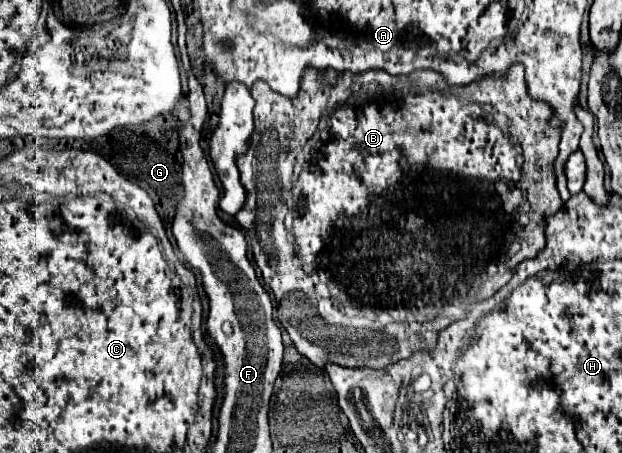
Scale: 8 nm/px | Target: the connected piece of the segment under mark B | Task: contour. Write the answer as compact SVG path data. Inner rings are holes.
M512 65L508 69L508 73L502 75L486 75L470 85L448 85L444 81L444 77L438 71L412 71L408 77L406 75L390 75L382 69L368 69L364 73L346 73L346 71L334 71L334 69L312 69L308 67L302 75L302 83L300 83L300 91L294 99L286 99L284 95L272 91L266 81L256 81L250 89L256 107L254 107L254 133L248 141L248 151L238 157L236 165L240 171L240 181L246 189L246 203L240 209L240 213L236 213L236 221L240 223L242 229L246 229L250 239L272 239L272 251L264 251L262 245L256 241L252 245L254 251L254 259L256 265L260 267L266 285L272 289L278 305L278 321L280 325L288 331L292 343L296 345L298 353L302 353L304 357L308 357L316 367L322 367L326 363L338 363L342 367L386 367L390 363L396 363L404 357L410 357L414 351L430 351L436 345L438 333L442 329L446 329L450 323L464 319L468 313L468 305L448 305L450 297L458 297L464 303L472 303L472 301L480 301L480 299L488 299L490 295L494 295L500 287L504 287L510 277L512 271L516 269L518 263L522 263L524 259L532 259L536 257L538 251L532 249L534 241L530 241L530 245L524 245L524 231L526 231L526 221L530 217L530 207L524 203L526 193L532 191L532 175L534 173L552 173L552 161L556 151L556 143L560 139L560 129L548 125L552 121L554 109L552 105L548 105L546 101L536 101L532 99L532 95L528 93L526 87L526 79L524 79L524 65ZM280 133L284 133L284 137L296 137L296 145L280 145ZM282 203L288 209L288 217L292 217L292 225L284 227L284 213L282 213ZM410 213L424 213L428 217L426 225L422 229L416 231L408 231L404 229L406 225L406 217ZM476 275L484 275L484 295L478 287L478 295L474 297L472 291L468 291L468 287L474 283L476 287ZM312 277L318 277L322 287L316 289L312 287ZM324 289L326 293L326 303L322 303L320 299L320 291Z

